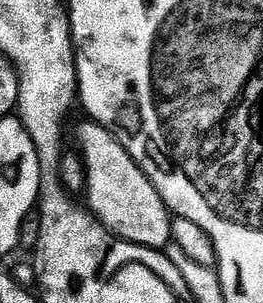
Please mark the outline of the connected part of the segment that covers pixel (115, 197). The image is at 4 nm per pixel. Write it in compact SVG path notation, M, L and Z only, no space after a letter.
M87 122L80 128L80 152L84 155L84 164L88 167L88 200L91 211L97 220L115 234L119 239L129 244L140 244L143 248L164 250L169 247L172 239L173 217L168 211L168 205L158 194L156 187L148 181L148 176L136 164L136 159L123 148L115 135L103 124Z

